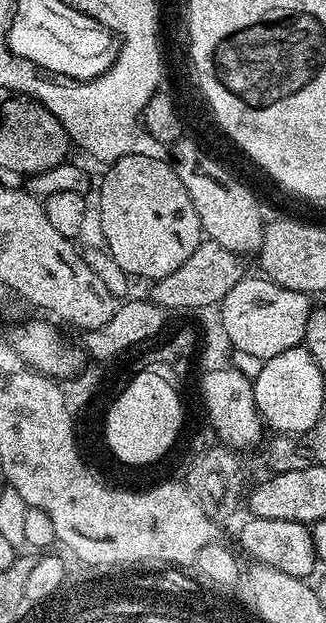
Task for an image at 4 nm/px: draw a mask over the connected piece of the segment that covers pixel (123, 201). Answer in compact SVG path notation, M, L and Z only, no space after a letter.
M129 155L109 164L105 171L102 188L98 191L98 219L102 222L102 235L106 238L105 249L124 273L131 277L139 275L142 279L157 281L176 273L176 269L180 269L180 265L184 265L184 261L196 253L204 236L192 197L188 197L188 189L184 189L180 177L176 177L173 166L165 158Z

